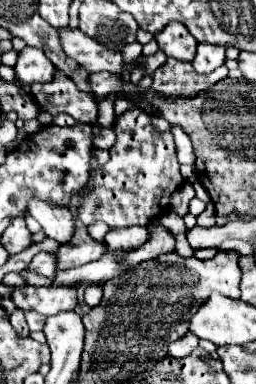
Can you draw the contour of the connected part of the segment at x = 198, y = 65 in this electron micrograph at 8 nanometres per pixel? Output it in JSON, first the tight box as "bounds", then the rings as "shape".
{"bounds":[193,44,225,74],"shape":[[[197,44],[197,54],[193,58],[193,68],[197,74],[209,74],[225,62],[225,48],[219,44]]]}

